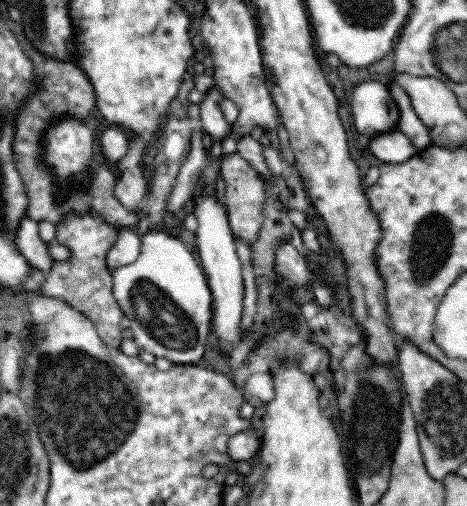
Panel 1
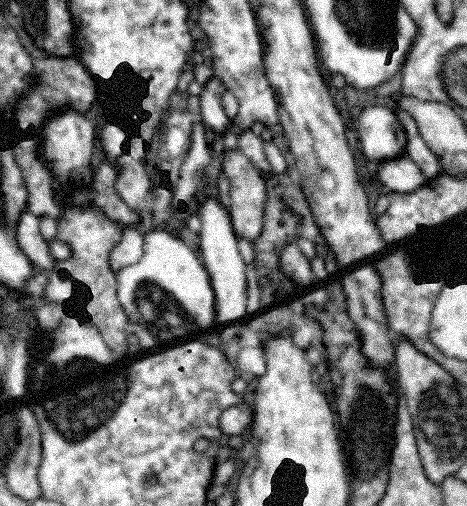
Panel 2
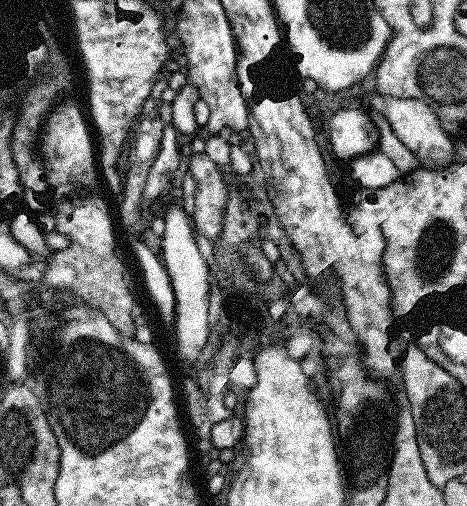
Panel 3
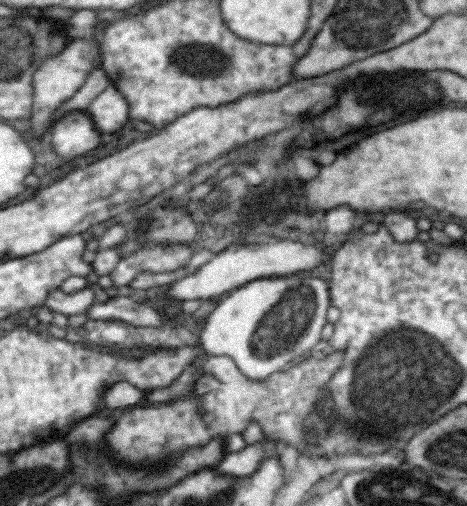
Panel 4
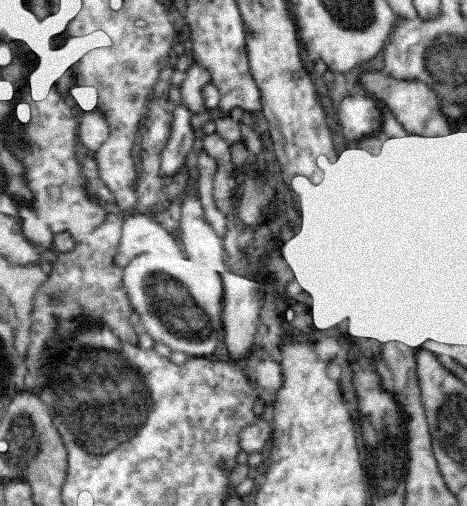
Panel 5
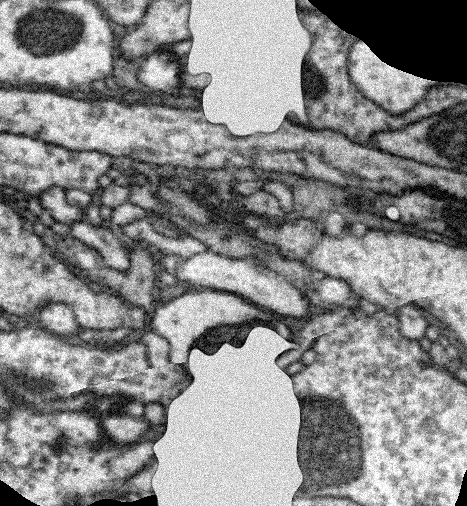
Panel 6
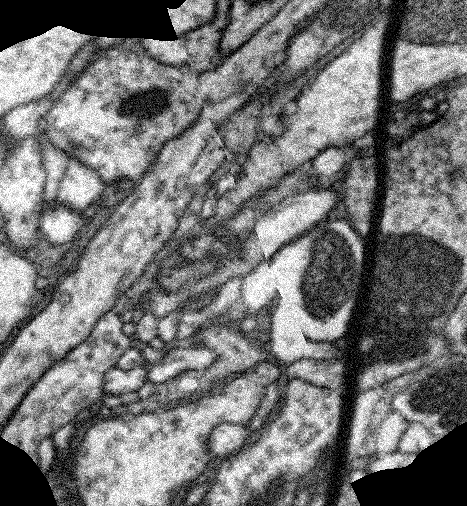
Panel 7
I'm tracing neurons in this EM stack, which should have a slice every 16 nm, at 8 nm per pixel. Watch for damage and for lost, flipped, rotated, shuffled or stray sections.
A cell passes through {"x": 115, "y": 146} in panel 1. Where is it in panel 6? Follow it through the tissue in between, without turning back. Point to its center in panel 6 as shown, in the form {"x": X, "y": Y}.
{"x": 59, "y": 317}

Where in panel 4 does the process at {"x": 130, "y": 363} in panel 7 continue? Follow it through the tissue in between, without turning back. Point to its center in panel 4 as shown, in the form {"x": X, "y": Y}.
{"x": 73, "y": 284}

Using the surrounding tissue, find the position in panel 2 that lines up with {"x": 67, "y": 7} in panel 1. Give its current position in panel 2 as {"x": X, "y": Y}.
{"x": 68, "y": 1}

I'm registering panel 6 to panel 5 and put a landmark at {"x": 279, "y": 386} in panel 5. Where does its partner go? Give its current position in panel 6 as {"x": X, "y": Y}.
{"x": 348, "y": 286}

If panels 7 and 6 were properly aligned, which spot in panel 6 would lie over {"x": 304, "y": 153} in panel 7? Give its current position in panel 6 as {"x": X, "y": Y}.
{"x": 328, "y": 266}

